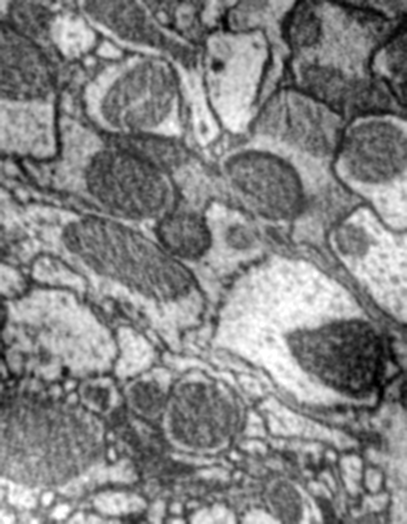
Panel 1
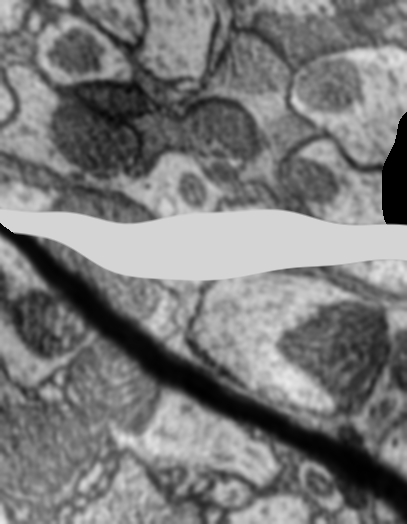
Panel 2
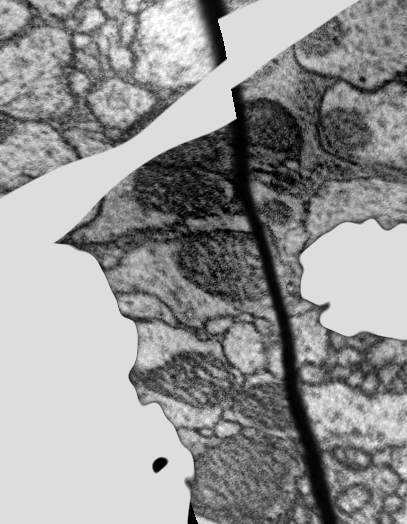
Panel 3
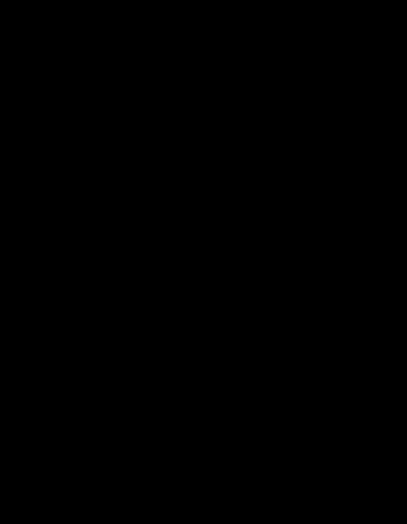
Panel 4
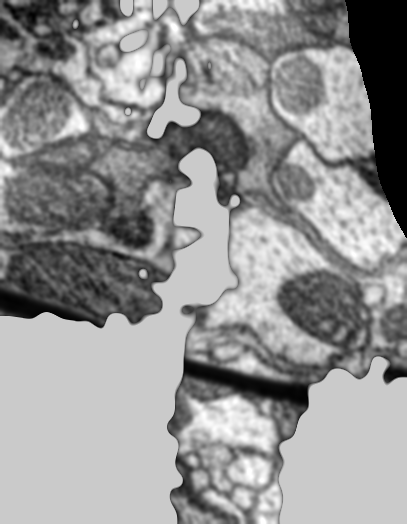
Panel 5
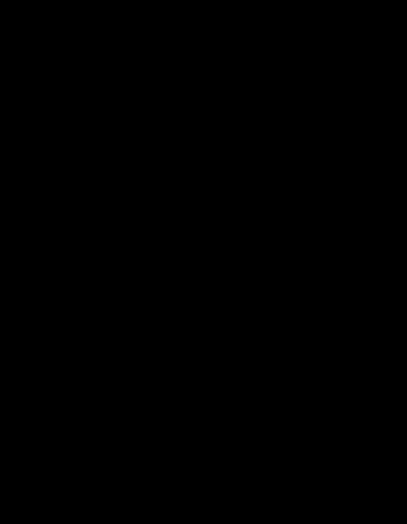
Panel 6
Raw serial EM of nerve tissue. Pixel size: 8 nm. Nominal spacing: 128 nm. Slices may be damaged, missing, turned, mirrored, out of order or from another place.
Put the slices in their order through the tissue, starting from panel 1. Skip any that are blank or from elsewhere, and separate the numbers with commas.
1, 5, 2, 3

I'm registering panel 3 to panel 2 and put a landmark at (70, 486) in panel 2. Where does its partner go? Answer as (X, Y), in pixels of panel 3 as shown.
(292, 496)

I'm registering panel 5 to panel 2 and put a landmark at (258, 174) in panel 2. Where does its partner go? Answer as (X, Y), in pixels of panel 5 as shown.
(254, 184)

